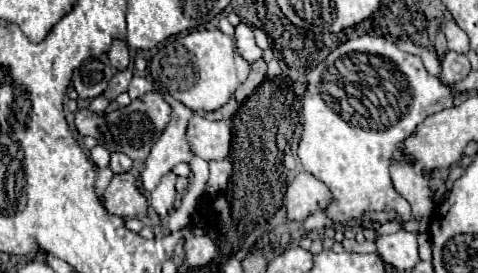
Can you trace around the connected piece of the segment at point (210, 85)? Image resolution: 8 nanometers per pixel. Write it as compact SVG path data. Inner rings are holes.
M204 30L178 36L162 46L152 58L150 72L156 88L168 92L174 100L194 112L212 112L234 96L236 88L246 80L250 64L236 52L232 36L226 36L220 30Z

